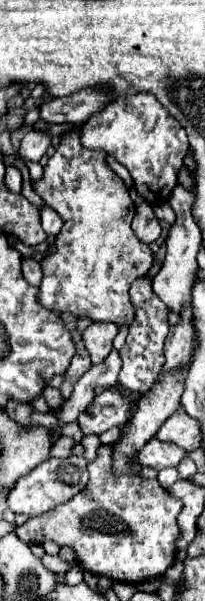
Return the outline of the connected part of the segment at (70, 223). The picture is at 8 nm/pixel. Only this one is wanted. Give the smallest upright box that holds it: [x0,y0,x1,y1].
[34,127,154,325]

